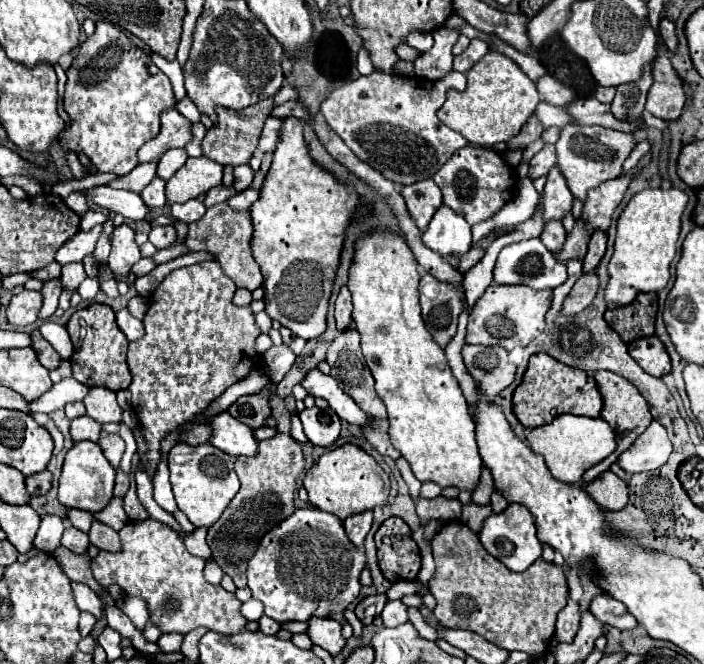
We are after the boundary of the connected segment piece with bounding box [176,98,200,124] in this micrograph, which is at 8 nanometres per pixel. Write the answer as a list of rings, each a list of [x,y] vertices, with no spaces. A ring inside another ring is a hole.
[[[184,98],[180,104],[176,104],[176,110],[182,110],[182,116],[188,118],[192,124],[200,122],[200,112],[196,112],[194,104],[192,104],[188,98]]]

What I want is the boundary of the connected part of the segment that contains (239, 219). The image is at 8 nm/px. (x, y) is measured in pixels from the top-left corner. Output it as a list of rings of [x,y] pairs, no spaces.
[[[226,202],[222,204],[214,204],[206,210],[204,218],[188,224],[188,238],[186,238],[186,246],[194,252],[194,250],[208,250],[210,254],[216,256],[216,260],[220,262],[222,270],[234,280],[234,284],[238,288],[248,288],[248,290],[256,290],[258,286],[262,286],[262,272],[260,266],[256,264],[254,256],[252,256],[252,222],[250,222],[250,212],[236,212],[232,208],[228,208]]]

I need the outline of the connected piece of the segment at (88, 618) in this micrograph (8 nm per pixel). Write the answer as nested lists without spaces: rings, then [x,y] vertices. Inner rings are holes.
[[[82,612],[82,614],[80,614],[80,634],[82,636],[88,636],[91,633],[95,623],[96,618],[92,614]]]

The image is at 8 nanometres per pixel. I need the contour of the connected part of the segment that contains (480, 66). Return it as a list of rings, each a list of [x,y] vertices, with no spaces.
[[[490,50],[478,64],[466,74],[468,88],[464,92],[448,90],[444,106],[438,110],[438,118],[452,130],[460,132],[470,144],[490,148],[498,142],[508,142],[526,124],[528,116],[540,102],[536,84],[520,70],[520,66],[508,56]]]

